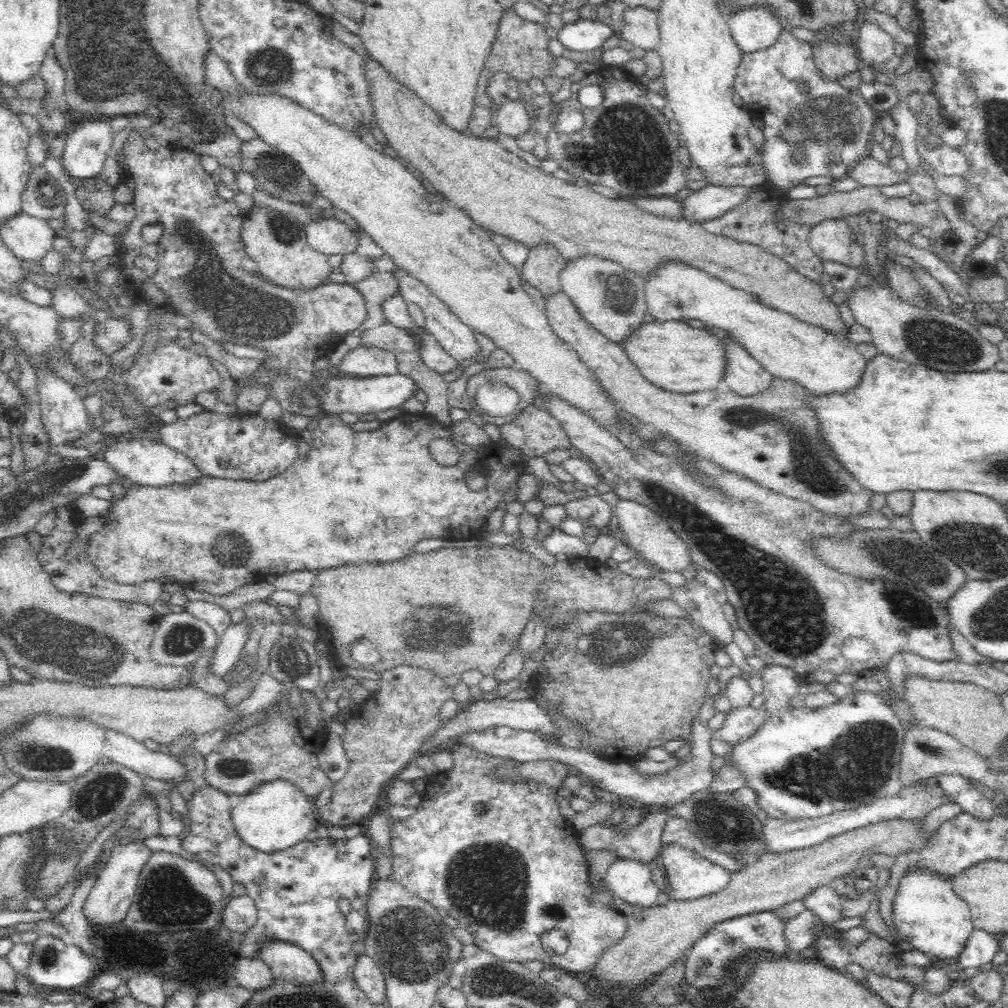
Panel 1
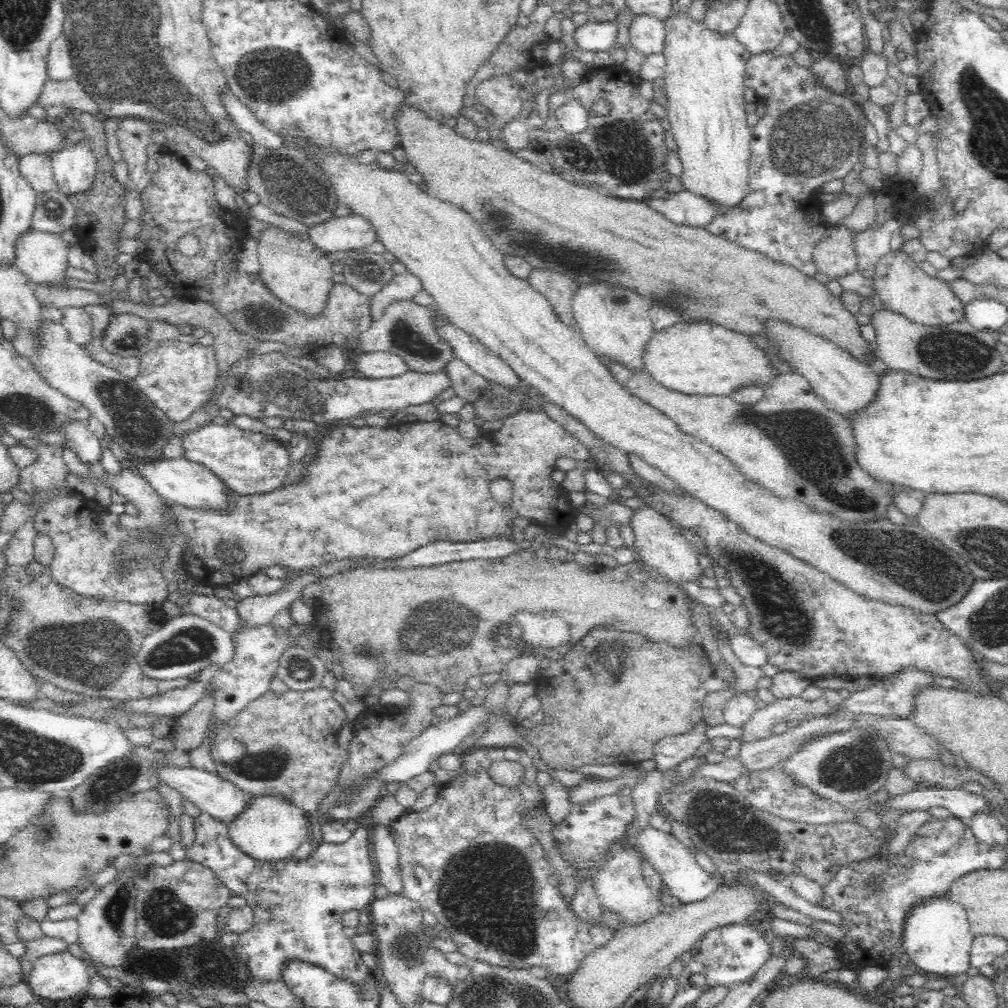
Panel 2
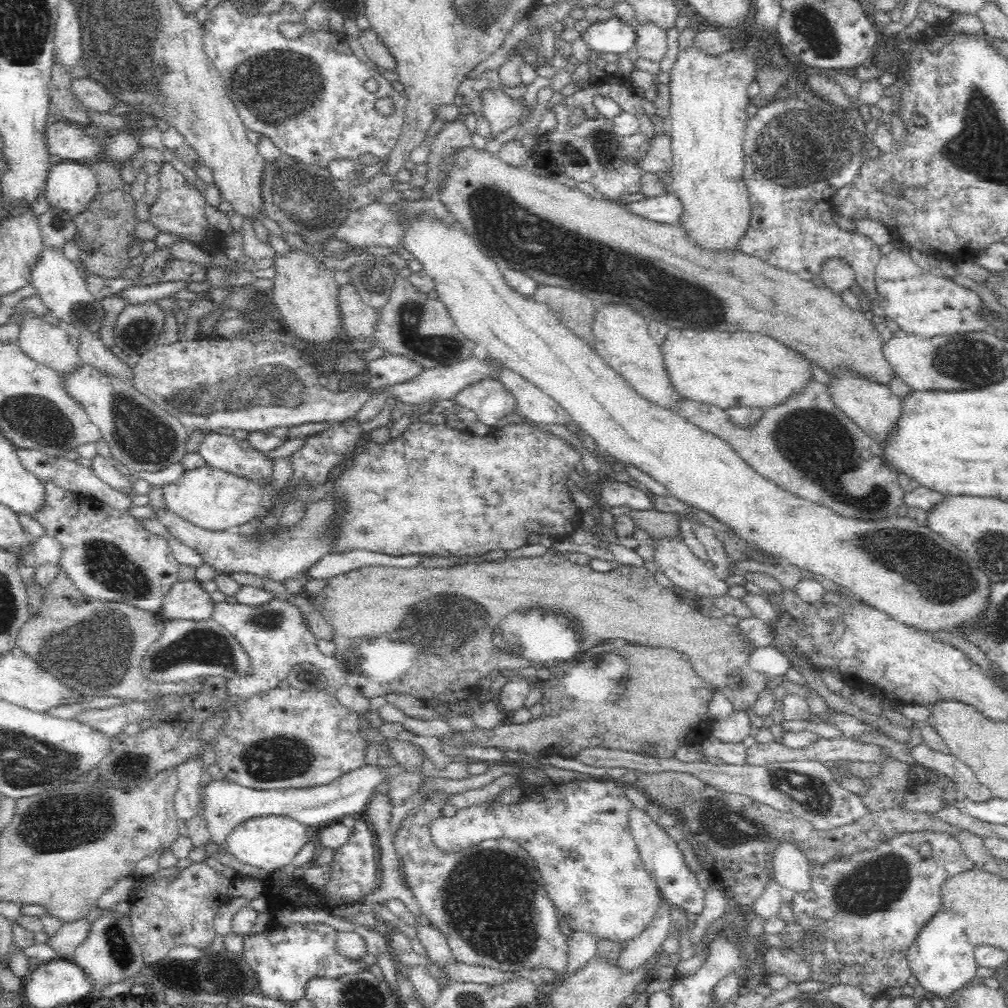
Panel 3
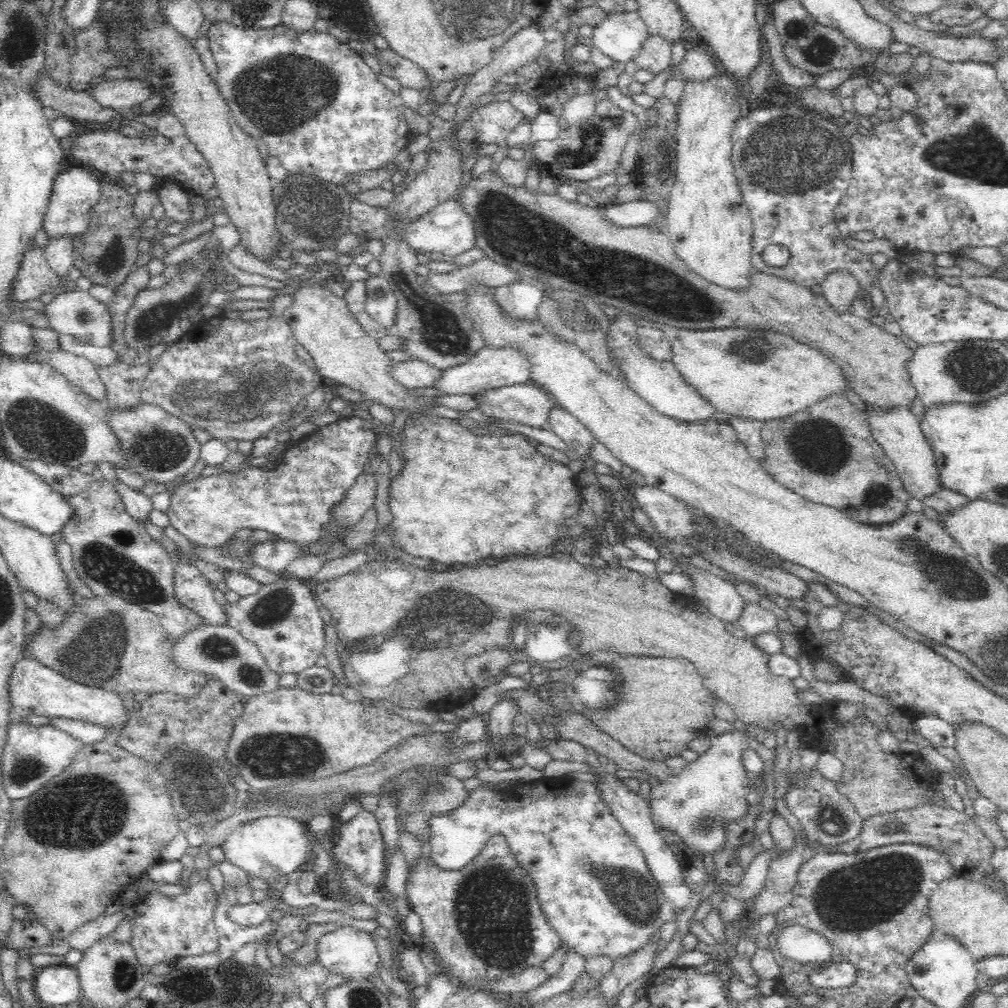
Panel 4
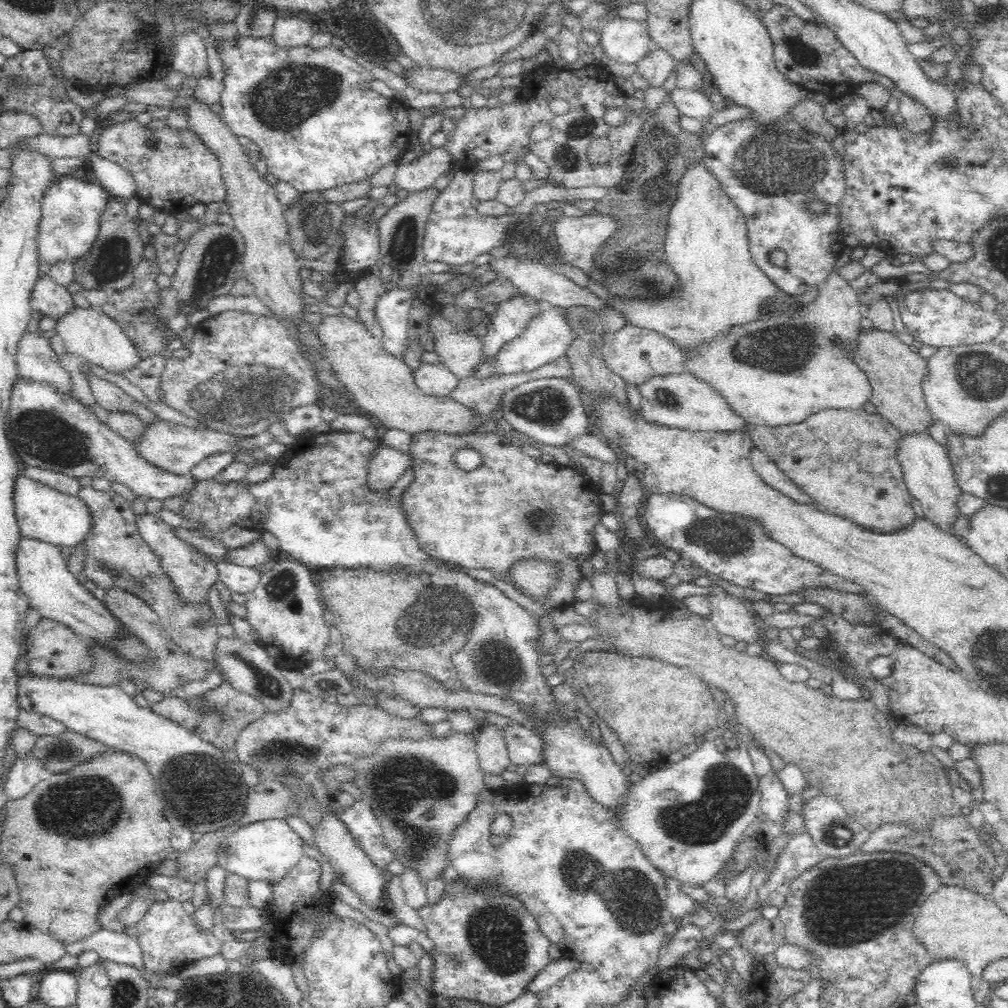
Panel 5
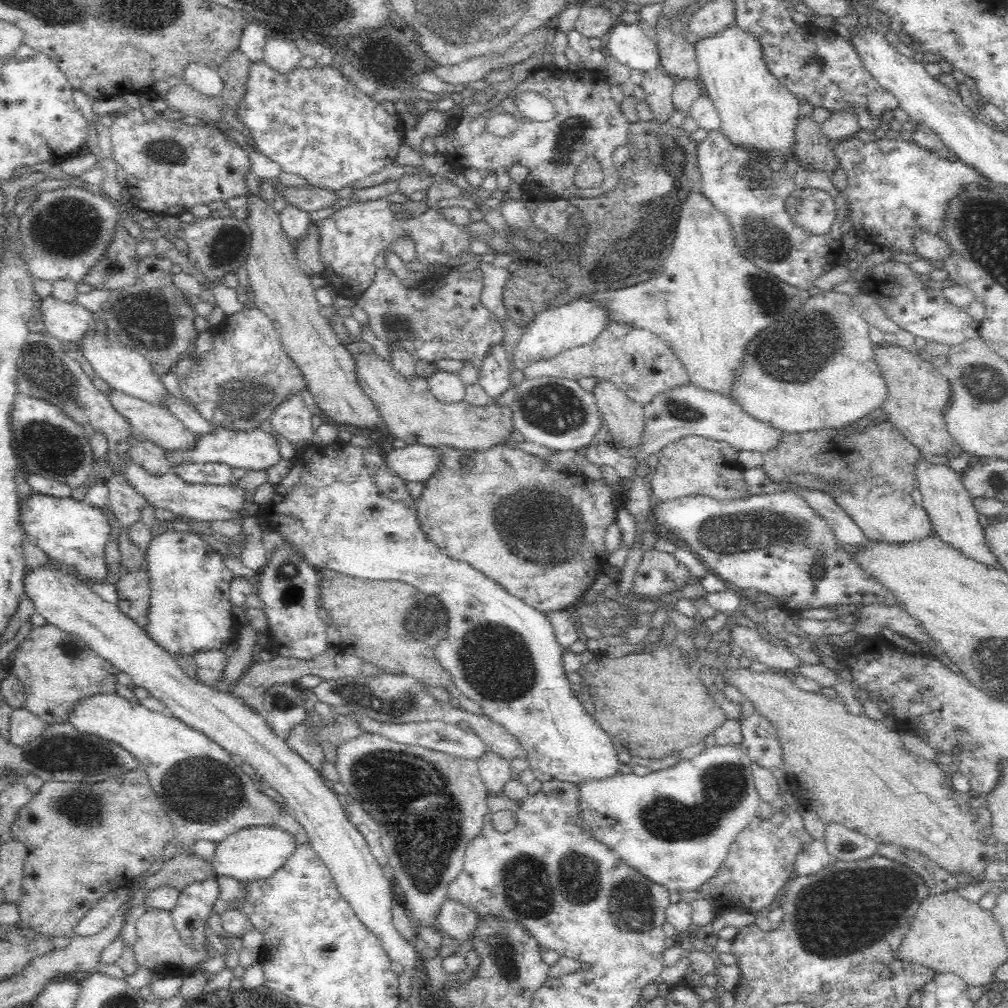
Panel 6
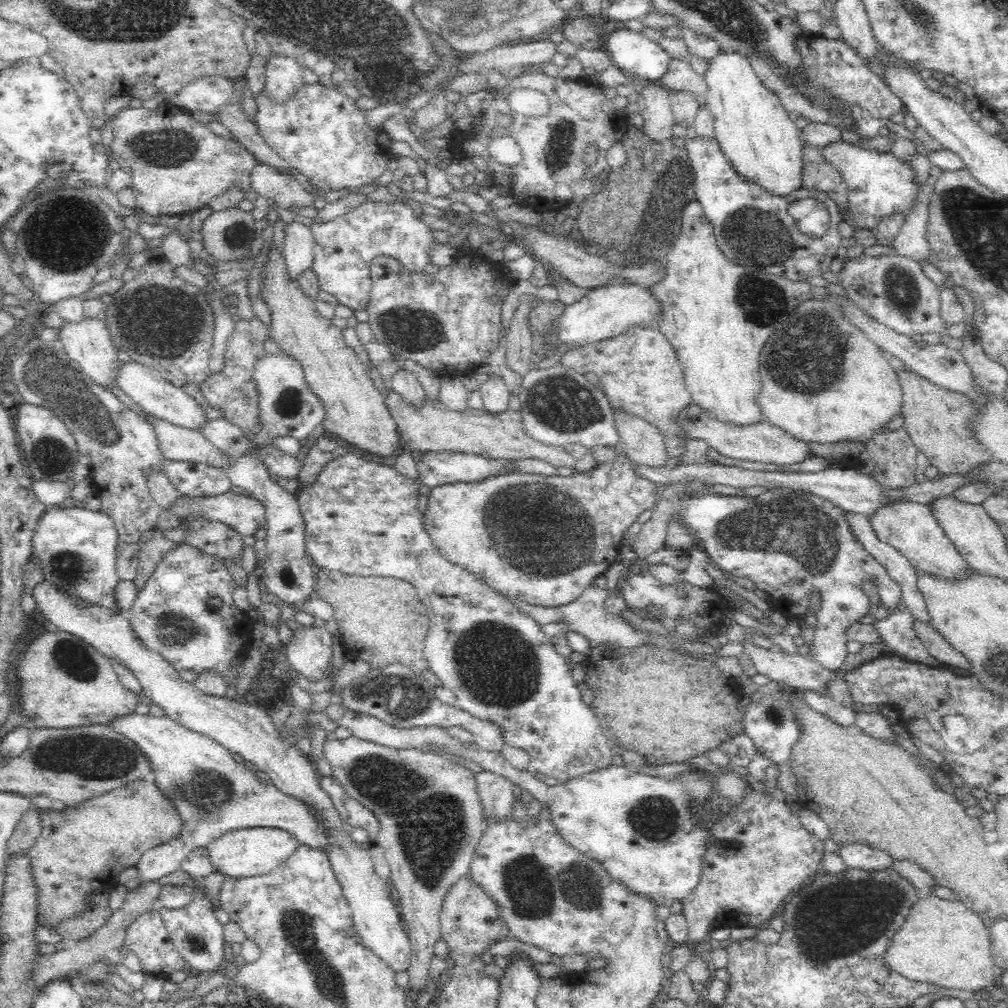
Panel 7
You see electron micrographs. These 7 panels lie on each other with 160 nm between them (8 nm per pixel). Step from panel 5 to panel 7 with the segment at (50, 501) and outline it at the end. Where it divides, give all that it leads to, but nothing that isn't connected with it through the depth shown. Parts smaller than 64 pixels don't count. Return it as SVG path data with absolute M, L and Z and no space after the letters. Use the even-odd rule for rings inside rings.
M48 508L37 523L33 552L40 558L41 572L49 582L65 596L83 606L101 606L111 614L125 614L116 603L116 588L120 579L116 573L116 548L119 536L115 522L106 514L86 508Z

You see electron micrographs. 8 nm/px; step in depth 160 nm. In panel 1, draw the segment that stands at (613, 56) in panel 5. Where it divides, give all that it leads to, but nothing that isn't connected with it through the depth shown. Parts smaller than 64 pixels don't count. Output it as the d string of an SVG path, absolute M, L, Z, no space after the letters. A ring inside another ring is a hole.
M578 18L574 23L565 24L554 34L564 48L589 54L612 38L614 32L609 23Z

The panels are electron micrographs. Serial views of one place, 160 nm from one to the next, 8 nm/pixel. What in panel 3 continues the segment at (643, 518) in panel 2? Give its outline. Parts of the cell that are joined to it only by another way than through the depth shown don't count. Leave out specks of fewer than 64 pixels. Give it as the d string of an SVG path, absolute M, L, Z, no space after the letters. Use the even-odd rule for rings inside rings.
M655 540L654 562L660 567L675 586L694 592L696 598L729 596L730 586L720 580L715 572L696 557L685 543L679 540Z

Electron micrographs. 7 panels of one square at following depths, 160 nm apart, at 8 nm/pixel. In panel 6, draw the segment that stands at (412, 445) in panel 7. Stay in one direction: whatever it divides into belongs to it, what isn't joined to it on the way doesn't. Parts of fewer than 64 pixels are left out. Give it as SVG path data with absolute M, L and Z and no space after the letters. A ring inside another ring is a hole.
M350 336L347 339L344 345L355 356L359 368L358 382L374 401L386 421L387 430L395 438L404 440L407 445L422 444L432 448L476 452L488 452L496 446L516 446L517 443L510 438L514 432L514 413L510 407L498 406L494 402L484 406L471 405L466 401L444 404L432 394L426 378L404 380L394 371L390 361L372 351L370 344Z

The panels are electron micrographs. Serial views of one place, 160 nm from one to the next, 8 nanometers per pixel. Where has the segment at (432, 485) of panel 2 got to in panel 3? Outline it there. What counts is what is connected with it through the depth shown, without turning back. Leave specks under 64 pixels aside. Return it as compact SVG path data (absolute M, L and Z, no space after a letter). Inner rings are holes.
M411 420L408 428L396 440L387 441L384 446L378 446L368 437L368 440L360 446L360 449L350 460L346 460L346 466L335 475L328 489L340 491L349 500L349 506L345 507L344 522L340 524L340 538L334 546L334 552L346 552L360 549L389 554L390 556L406 556L417 554L428 558L460 558L460 556L478 557L494 550L514 550L528 544L530 534L542 536L562 536L568 532L574 532L581 528L583 519L582 511L574 505L570 490L566 487L566 481L570 478L570 472L581 462L581 453L572 446L549 431L544 431L535 425L520 422L508 423L502 428L493 428L491 433L483 436L475 436L468 429L456 430L445 423L429 424Z

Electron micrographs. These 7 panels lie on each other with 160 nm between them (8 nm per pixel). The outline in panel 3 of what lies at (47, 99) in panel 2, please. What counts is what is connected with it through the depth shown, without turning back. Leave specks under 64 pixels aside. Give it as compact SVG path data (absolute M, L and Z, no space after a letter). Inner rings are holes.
M90 77L73 79L72 91L87 109L110 112L114 106L121 104L120 99L108 91L106 85Z

